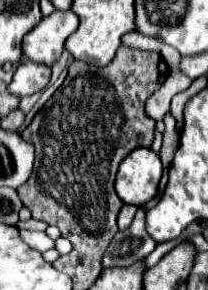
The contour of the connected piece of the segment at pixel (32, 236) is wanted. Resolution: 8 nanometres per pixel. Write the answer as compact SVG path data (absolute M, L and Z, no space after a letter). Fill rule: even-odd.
M21 230L21 238L35 250L45 252L55 248L55 240L51 240L45 232L31 232L31 230Z

